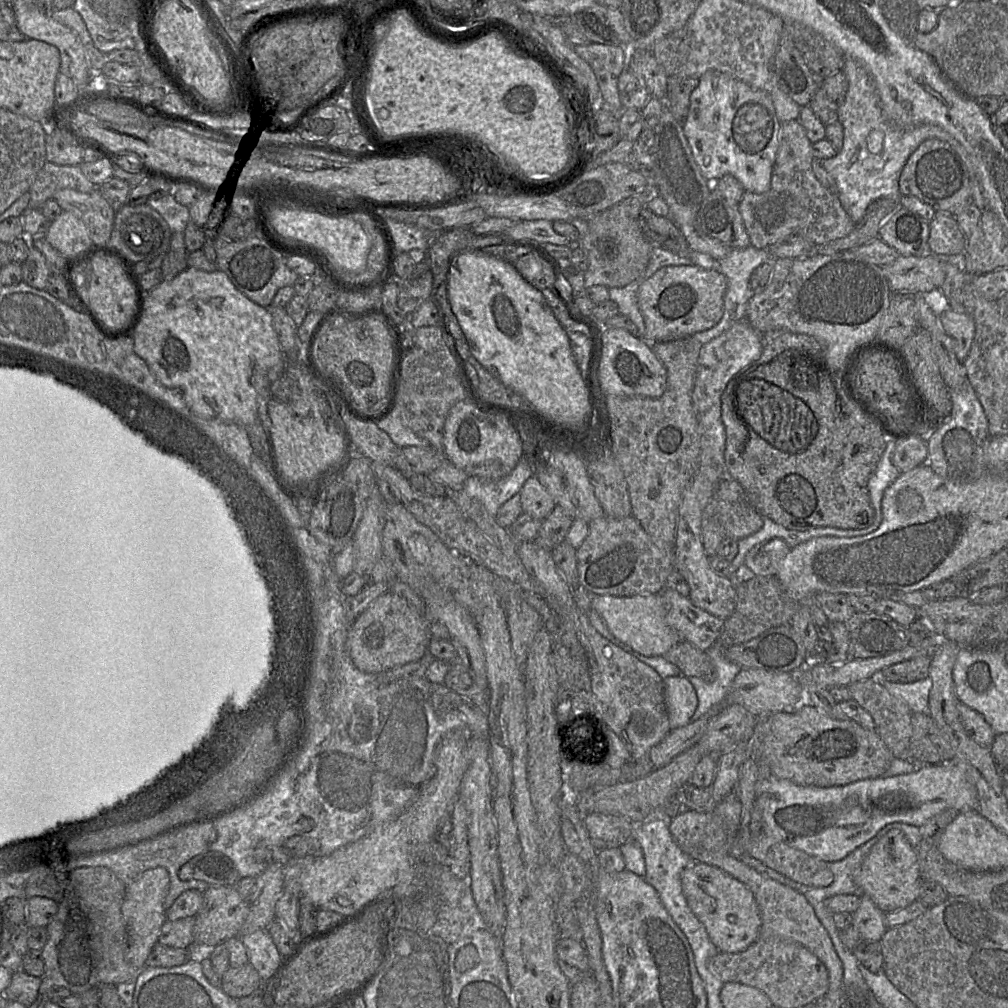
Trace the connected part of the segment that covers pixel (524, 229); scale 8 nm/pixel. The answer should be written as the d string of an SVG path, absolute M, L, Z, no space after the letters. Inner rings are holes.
M549 220L520 221L503 233L503 235L509 237L506 240L518 239L523 243L570 245L570 241L565 236L556 233L552 225L552 221Z

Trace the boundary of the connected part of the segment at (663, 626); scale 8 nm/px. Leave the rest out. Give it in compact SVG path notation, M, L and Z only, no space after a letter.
M660 593L621 597L596 595L591 602L591 609L601 616L617 639L644 656L663 656L682 641L667 622L667 606Z

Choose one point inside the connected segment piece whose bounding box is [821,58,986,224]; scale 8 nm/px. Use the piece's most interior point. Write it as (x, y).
(868, 166)

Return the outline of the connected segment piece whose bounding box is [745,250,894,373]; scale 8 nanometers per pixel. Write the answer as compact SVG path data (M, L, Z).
M853 250L830 255L810 255L807 258L773 259L773 274L764 290L753 293L747 304L745 320L757 331L785 330L816 338L824 348L824 360L833 373L842 373L846 361L860 344L878 337L883 315L893 291L883 266L858 256Z

